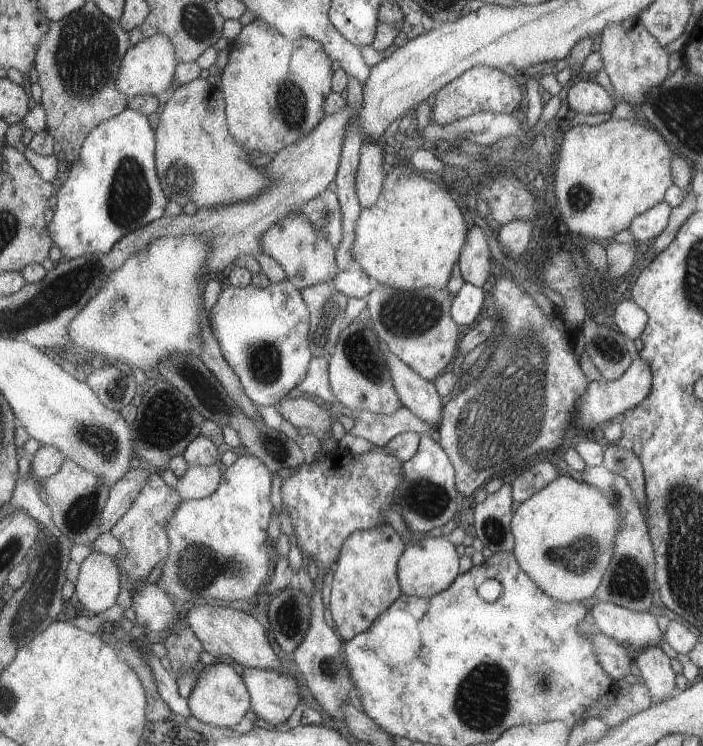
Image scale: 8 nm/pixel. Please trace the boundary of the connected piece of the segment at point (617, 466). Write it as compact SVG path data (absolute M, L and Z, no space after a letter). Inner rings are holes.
M605 444L602 465L607 470L625 477L634 490L641 510L645 510L645 493L642 466L631 450L619 448L617 444Z

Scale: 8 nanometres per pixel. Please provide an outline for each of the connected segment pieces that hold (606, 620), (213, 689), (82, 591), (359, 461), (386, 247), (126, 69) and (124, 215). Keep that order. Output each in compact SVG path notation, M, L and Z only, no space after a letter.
M594 602L588 606L588 617L597 630L615 638L617 642L627 642L634 653L651 646L659 646L661 631L656 617L649 612L631 612L611 602Z
M219 662L203 666L198 672L198 680L195 681L194 689L191 690L186 701L193 718L197 718L199 722L209 724L209 726L228 729L235 726L249 708L247 690L243 686L239 674L230 665Z
M89 553L80 563L73 602L85 614L95 615L122 601L118 564L103 553Z
M384 447L356 455L335 448L315 462L284 471L280 497L291 520L299 552L311 558L321 572L329 572L339 556L341 544L351 533L386 524L383 510L393 505L402 478L402 463Z
M398 161L392 168L387 168L378 201L369 208L360 209L355 220L355 240L351 244L351 258L355 266L359 266L369 278L377 280L378 284L397 291L423 287L445 289L462 250L465 222L457 204L439 185L435 177L415 172L407 162Z
M153 34L153 36L142 38L141 42L130 45L125 56L122 57L116 87L126 98L139 94L157 96L159 92L163 92L171 84L171 74L173 74L177 64L174 44L165 34Z
M129 107L91 130L83 141L78 161L70 164L67 180L53 199L52 216L48 220L51 222L51 238L59 248L62 259L71 260L85 254L107 254L111 246L127 233L163 216L168 200L163 196L161 182L157 182L158 174L153 168L153 142L153 130L147 124L147 118Z

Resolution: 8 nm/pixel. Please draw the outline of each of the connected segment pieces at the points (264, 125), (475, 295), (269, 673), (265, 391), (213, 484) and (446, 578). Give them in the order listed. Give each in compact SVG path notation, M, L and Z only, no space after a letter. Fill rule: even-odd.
M253 19L240 28L229 47L227 62L221 70L219 85L226 106L230 134L247 153L273 154L310 133L324 116L323 105L331 93L331 62L322 43L313 38L288 39L262 19Z
M463 283L450 304L450 315L459 326L466 330L482 315L483 290L469 283Z
M244 667L243 678L257 718L283 726L301 700L295 678L277 670Z
M287 280L265 287L255 286L251 282L244 287L226 284L224 288L221 287L208 315L210 329L219 344L223 360L239 377L243 392L254 405L275 406L303 380L307 372L307 362L312 357L307 344L309 312L299 292L300 289Z
M219 463L188 466L185 474L177 479L174 489L181 495L181 500L205 498L215 492L220 476Z
M438 533L409 541L407 550L399 557L397 566L399 588L403 594L423 598L442 593L457 577L457 552L453 544Z

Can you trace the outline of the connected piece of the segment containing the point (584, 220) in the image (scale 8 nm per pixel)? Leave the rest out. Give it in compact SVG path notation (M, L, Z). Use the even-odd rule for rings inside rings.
M617 114L599 124L582 123L567 129L553 161L553 194L561 214L560 226L566 235L588 240L609 240L613 234L627 229L638 214L663 201L666 190L673 184L669 150L659 132L649 124L639 124L630 117L621 119Z

